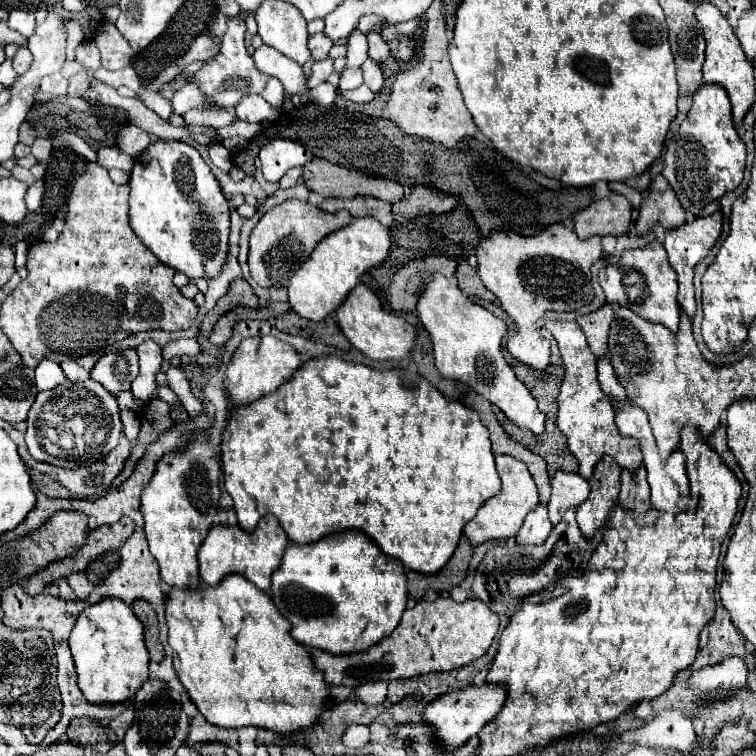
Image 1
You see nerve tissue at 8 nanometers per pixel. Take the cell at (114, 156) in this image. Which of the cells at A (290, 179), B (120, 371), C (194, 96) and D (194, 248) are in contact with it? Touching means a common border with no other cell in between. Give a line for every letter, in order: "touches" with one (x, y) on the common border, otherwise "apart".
A: apart
B: apart
C: apart
D: touches (133, 165)

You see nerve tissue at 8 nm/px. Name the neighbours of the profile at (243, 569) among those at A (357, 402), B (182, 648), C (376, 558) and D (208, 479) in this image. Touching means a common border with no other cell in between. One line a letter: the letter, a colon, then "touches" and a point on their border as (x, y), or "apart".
A: touches (258, 523)
B: touches (242, 576)
C: touches (278, 567)
D: touches (197, 556)

